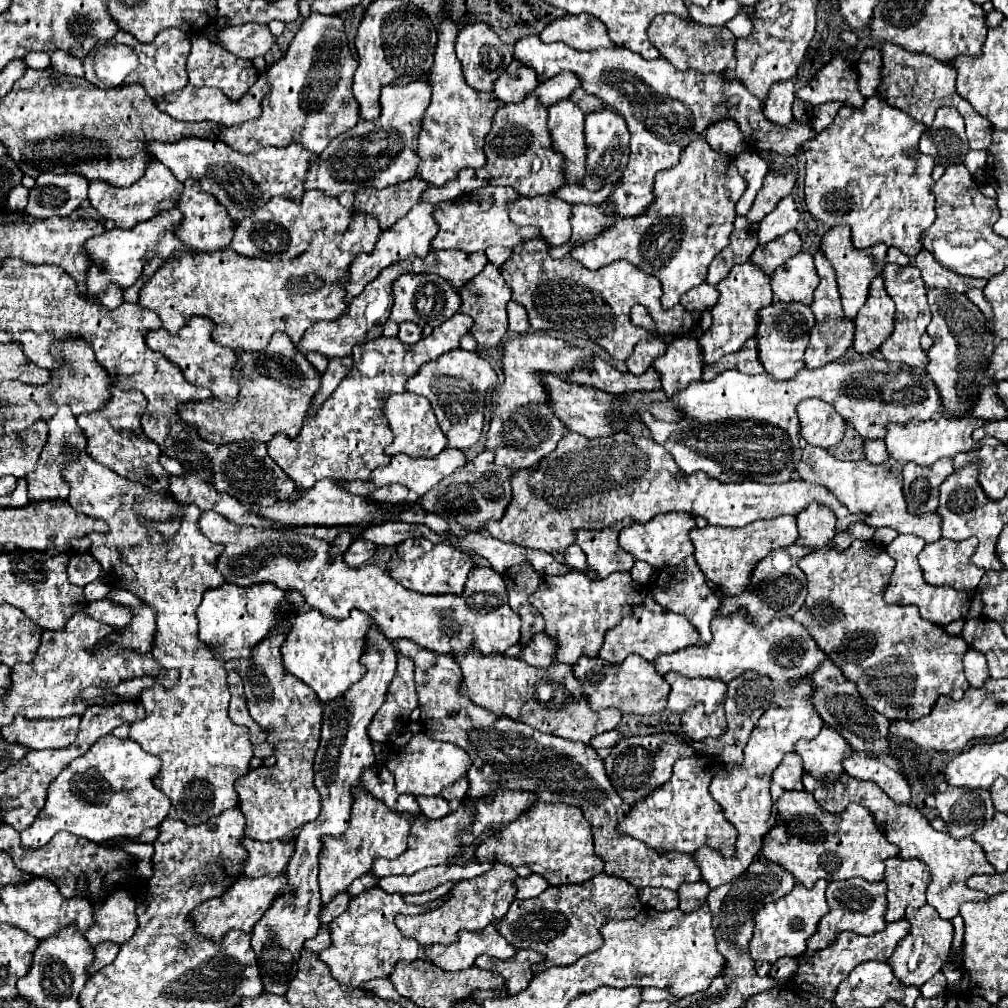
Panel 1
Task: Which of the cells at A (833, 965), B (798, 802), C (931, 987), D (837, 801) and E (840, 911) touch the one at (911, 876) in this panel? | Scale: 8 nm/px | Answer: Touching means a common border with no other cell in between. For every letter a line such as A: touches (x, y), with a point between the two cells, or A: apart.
A: touches (895, 921)
B: touches (884, 865)
C: apart
D: touches (926, 866)
E: touches (886, 901)

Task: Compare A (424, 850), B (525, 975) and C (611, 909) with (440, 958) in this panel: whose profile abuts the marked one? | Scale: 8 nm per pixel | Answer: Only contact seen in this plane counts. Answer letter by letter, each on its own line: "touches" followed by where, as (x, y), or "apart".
A: apart
B: touches (510, 957)
C: touches (504, 937)

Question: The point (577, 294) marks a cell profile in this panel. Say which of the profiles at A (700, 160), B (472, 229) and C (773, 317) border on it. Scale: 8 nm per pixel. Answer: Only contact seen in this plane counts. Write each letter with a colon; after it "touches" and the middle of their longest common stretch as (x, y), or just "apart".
A: touches (633, 265)
B: touches (525, 241)
C: apart

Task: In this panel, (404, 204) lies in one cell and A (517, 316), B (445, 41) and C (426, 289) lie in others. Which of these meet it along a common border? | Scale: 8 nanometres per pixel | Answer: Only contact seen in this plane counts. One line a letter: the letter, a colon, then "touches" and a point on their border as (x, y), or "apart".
A: apart
B: touches (422, 180)
C: apart

